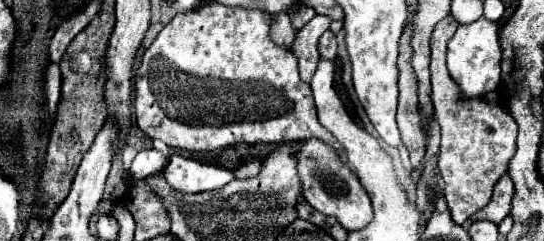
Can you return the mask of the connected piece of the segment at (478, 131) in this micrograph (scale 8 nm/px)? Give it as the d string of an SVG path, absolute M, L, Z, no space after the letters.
M446 16L432 32L430 48L432 48L432 104L434 118L438 120L442 132L442 144L438 154L438 170L444 178L444 198L448 202L452 220L456 224L464 224L474 212L482 210L490 198L492 188L498 178L508 170L508 162L516 152L516 122L512 116L500 106L490 104L484 98L480 100L464 100L460 96L458 84L448 76L444 54L446 42L459 26L452 16Z

